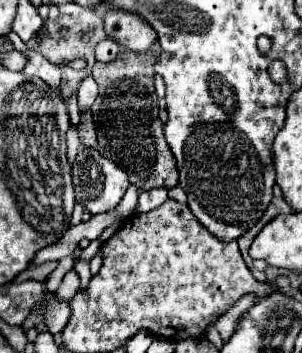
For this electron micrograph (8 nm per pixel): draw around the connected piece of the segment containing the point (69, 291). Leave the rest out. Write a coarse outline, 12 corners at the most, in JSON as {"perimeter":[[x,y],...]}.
{"perimeter":[[74,269],[64,275],[56,297],[68,301],[80,289]]}

